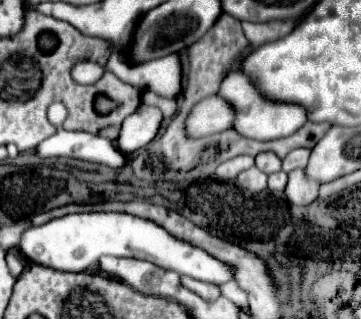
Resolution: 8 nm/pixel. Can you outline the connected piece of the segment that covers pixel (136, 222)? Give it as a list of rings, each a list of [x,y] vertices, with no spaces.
[[[80,212],[54,218],[44,226],[32,226],[24,232],[20,242],[20,252],[42,266],[62,270],[62,272],[84,272],[98,262],[100,256],[122,256],[138,258],[158,264],[160,268],[174,270],[184,276],[192,276],[202,282],[224,284],[234,278],[234,268],[226,262],[216,260],[212,254],[180,240],[160,228],[154,220],[132,216],[128,212]]]

